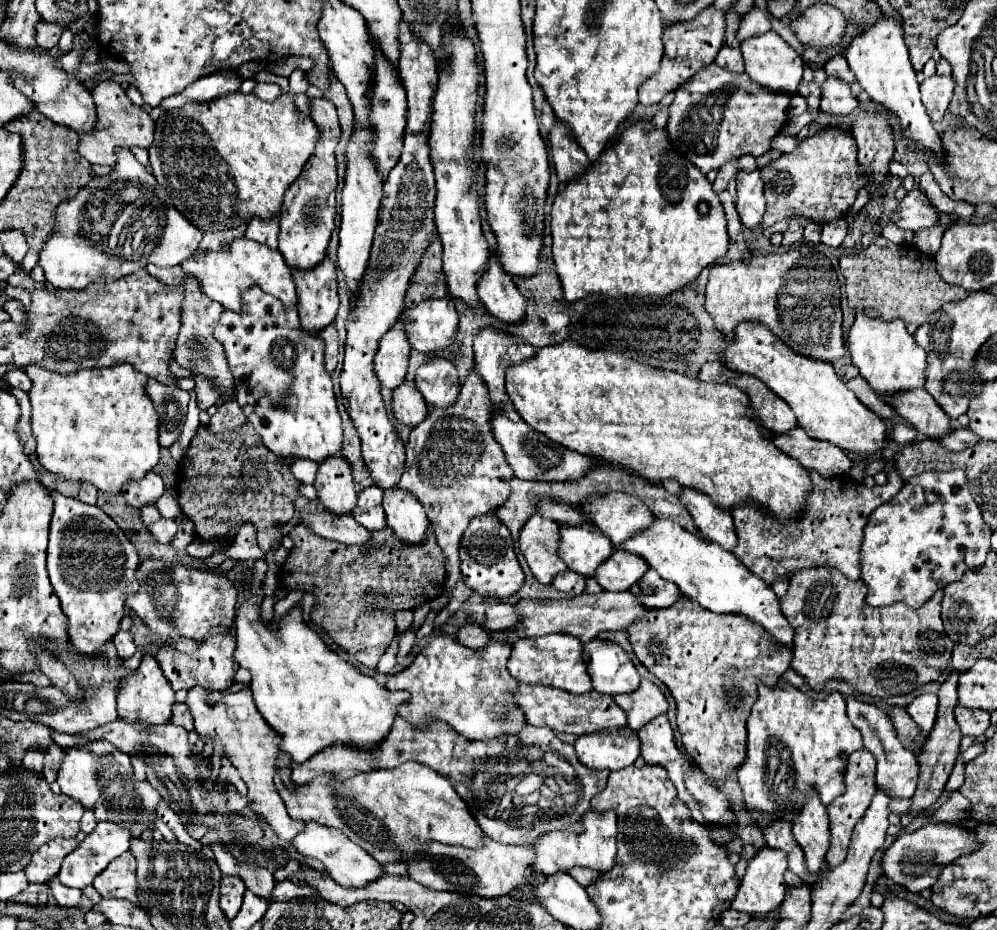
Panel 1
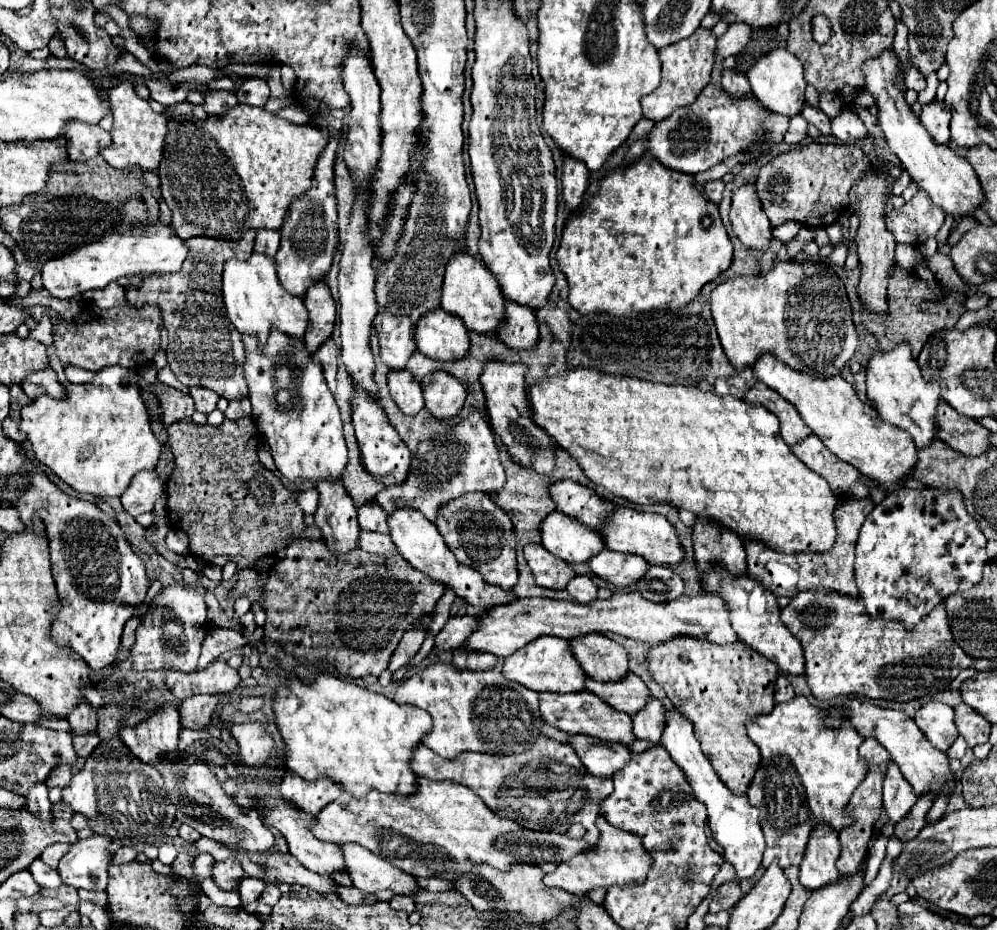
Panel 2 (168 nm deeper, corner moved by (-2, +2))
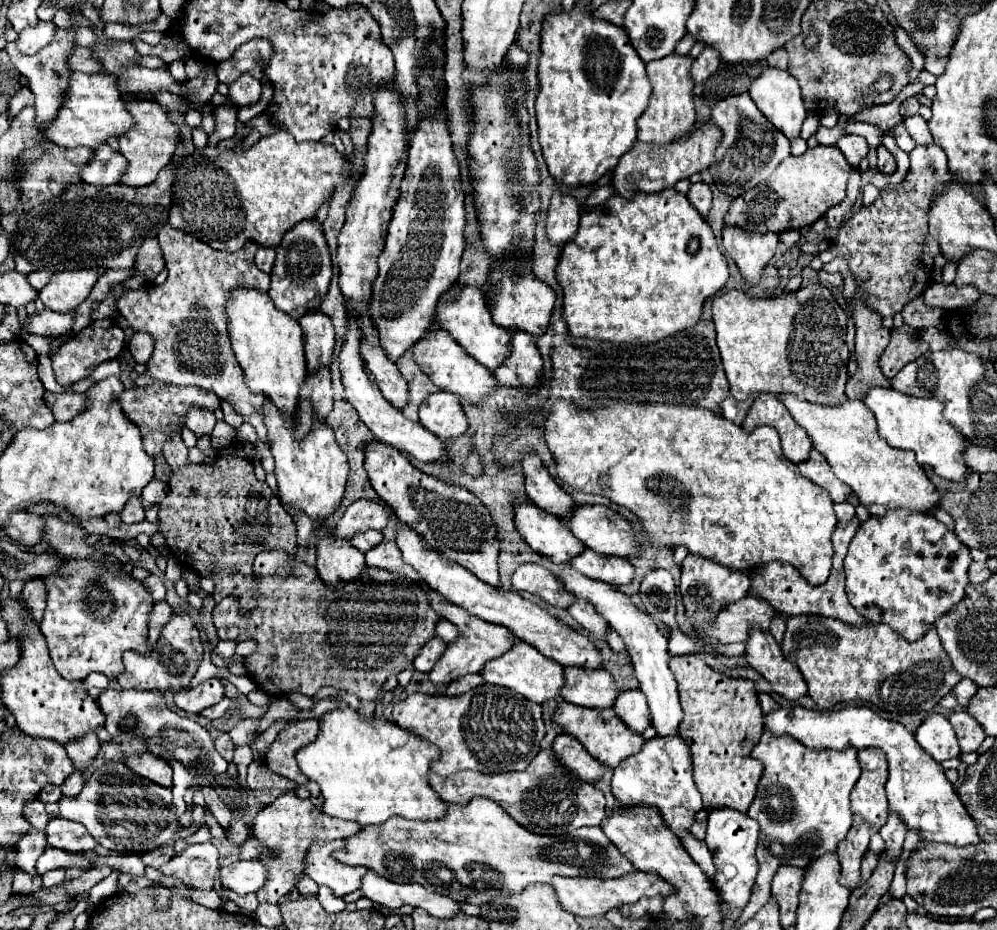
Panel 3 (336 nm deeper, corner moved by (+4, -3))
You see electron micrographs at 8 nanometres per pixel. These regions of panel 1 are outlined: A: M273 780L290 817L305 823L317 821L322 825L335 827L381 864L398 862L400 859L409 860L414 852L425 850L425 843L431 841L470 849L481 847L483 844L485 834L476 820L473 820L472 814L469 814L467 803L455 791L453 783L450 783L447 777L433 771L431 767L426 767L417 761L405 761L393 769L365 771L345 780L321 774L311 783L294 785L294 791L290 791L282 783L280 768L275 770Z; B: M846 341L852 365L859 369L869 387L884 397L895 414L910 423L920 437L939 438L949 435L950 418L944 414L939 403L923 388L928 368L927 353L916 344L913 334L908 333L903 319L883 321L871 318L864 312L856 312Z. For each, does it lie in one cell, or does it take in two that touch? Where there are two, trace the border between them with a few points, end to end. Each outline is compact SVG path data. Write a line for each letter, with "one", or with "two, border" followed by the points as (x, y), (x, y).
A: one
B: two, border (922, 388), (907, 388), (884, 397)

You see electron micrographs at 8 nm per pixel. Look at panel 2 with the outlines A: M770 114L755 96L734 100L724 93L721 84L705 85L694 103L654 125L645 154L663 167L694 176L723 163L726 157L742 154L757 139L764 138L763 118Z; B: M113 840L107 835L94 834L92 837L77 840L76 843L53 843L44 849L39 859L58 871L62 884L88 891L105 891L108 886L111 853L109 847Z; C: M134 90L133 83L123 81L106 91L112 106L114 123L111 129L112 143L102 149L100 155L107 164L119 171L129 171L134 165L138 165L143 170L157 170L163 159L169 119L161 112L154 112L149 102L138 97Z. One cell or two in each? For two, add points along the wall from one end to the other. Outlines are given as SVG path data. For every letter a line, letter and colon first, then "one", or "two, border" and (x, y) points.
A: one
B: two, border (71, 844), (69, 849), (59, 859), (56, 869)
C: one

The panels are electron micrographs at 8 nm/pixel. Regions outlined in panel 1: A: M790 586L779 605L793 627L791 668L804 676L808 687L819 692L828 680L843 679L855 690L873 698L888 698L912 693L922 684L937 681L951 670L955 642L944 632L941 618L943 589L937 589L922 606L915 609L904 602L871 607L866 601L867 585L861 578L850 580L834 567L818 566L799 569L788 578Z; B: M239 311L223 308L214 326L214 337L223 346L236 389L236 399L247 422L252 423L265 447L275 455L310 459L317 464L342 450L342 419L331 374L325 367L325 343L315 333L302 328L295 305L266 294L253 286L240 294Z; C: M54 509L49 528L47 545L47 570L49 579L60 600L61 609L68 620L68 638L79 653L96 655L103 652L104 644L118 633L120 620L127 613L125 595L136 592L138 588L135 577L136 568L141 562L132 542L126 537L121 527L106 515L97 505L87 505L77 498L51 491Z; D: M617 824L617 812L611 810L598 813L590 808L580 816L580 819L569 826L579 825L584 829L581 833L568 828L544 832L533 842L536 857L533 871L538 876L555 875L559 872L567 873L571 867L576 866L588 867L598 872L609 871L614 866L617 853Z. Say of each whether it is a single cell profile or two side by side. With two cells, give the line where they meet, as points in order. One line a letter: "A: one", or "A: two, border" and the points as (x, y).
A: one
B: one
C: one
D: one

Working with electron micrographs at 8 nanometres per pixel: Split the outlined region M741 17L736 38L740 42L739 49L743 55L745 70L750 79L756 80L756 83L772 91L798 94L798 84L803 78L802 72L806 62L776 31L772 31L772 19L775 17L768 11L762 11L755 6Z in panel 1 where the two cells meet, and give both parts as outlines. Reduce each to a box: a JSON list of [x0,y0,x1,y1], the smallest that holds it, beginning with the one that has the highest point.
[[736,6,775,42],[739,30,806,94]]

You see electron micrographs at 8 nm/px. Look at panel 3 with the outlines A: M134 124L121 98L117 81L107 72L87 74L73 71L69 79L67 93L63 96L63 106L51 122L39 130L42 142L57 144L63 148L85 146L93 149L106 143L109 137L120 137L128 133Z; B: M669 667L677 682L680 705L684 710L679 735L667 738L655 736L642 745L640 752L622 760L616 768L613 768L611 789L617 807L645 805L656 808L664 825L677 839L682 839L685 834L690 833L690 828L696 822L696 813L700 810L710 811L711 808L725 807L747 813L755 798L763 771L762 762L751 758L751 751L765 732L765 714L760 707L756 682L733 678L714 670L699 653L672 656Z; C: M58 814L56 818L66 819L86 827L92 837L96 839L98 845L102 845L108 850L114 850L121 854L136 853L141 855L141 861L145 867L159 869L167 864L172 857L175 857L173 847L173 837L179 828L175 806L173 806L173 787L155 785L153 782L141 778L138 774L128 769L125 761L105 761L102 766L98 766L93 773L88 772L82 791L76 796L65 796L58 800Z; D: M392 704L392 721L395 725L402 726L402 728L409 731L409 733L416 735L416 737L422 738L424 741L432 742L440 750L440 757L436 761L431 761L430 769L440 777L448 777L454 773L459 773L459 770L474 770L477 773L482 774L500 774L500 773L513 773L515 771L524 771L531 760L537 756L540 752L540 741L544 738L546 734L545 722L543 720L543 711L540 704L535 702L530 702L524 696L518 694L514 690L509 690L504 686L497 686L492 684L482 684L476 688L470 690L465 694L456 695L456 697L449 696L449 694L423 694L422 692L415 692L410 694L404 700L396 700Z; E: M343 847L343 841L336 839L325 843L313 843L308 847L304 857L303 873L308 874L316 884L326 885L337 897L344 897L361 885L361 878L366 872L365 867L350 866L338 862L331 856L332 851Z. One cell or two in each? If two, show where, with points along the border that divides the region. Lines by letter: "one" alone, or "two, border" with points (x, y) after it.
A: one
B: two, border (678, 735), (684, 740), (689, 749), (693, 781), (701, 796), (704, 808)
C: two, border (172, 844), (162, 844), (146, 850), (141, 855)
D: one
E: one

